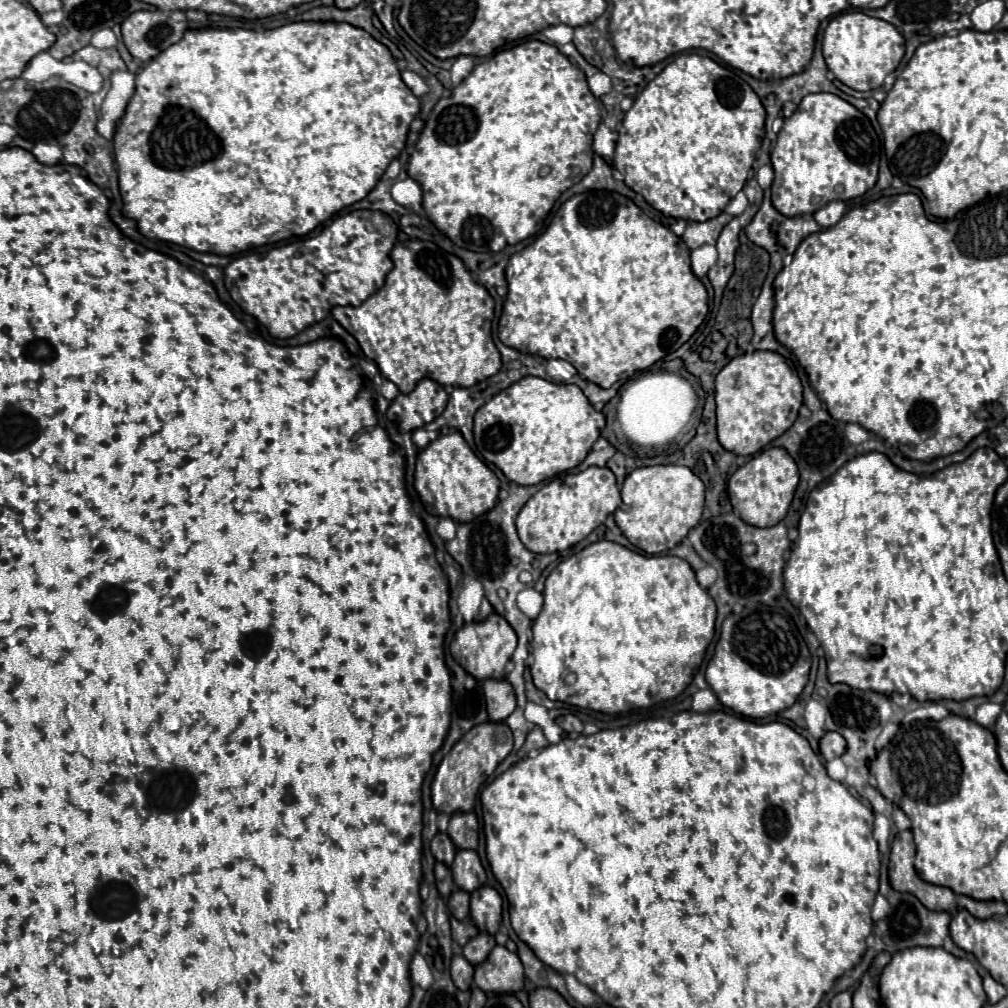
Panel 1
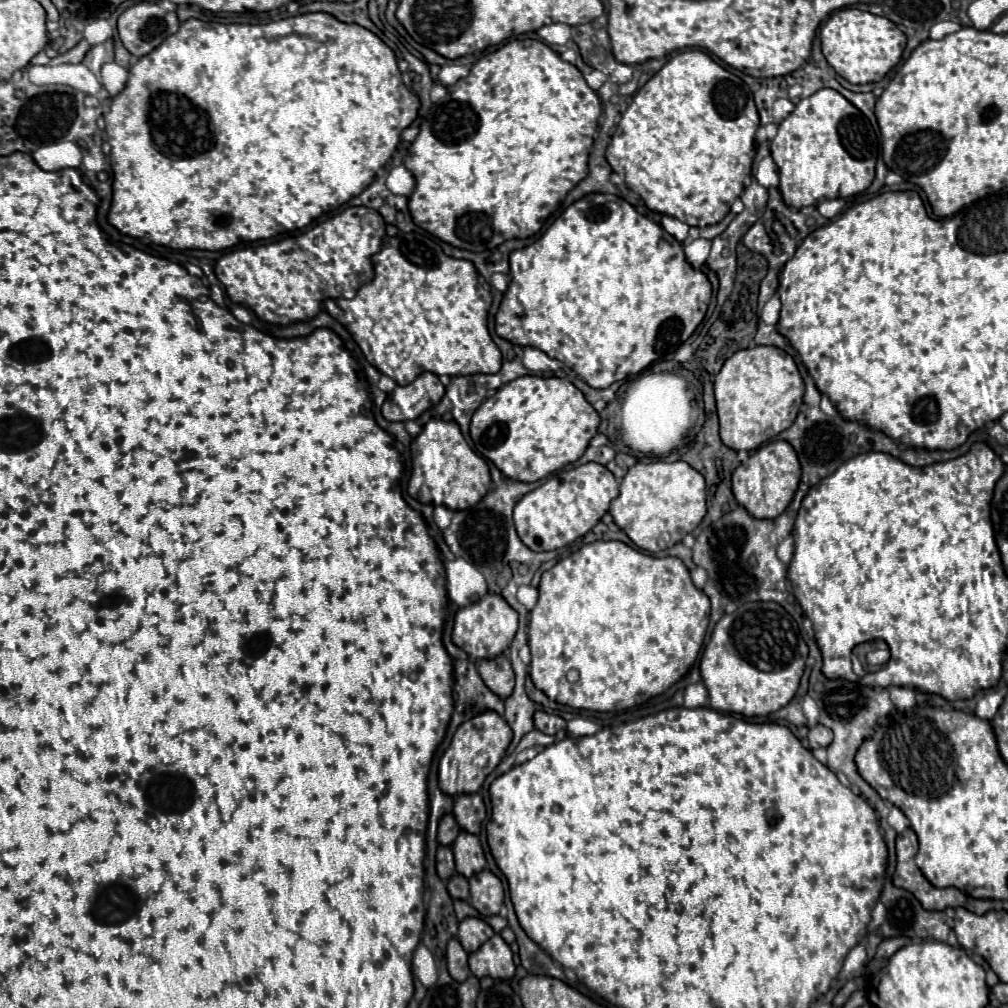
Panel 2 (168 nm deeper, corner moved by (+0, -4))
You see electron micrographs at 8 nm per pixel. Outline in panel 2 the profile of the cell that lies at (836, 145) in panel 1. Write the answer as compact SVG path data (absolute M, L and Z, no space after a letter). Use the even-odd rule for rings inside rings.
M823 88L809 98L803 98L795 110L779 124L777 136L771 142L771 156L779 168L779 192L783 196L783 202L797 210L805 206L817 206L823 200L851 198L865 192L875 178L877 154L879 144L871 122L849 100L831 88Z

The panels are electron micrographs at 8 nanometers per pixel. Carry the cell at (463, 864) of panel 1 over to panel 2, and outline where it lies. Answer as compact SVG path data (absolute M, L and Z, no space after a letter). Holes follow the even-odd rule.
M461 832L453 844L453 856L455 856L455 870L461 876L471 878L475 872L485 870L485 854L479 844L479 838L467 832Z

